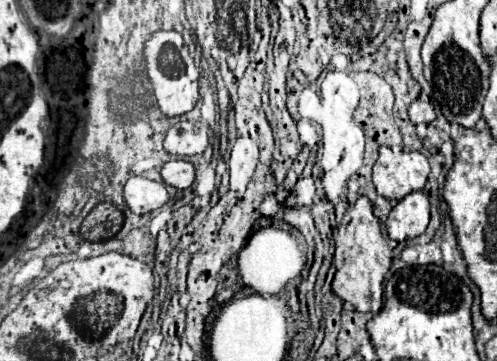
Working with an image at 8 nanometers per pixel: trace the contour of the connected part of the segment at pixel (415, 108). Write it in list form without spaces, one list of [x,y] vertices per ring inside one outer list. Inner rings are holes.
[[[418,98],[418,100],[412,102],[408,114],[410,114],[410,120],[414,124],[428,124],[428,122],[432,122],[436,118],[430,100],[422,100],[422,98]]]

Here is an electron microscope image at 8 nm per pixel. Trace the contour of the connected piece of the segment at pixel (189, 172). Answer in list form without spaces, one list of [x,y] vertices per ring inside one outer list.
[[[168,160],[162,166],[160,176],[162,176],[164,184],[170,184],[170,186],[174,186],[178,190],[184,190],[184,188],[192,186],[196,170],[188,160]]]

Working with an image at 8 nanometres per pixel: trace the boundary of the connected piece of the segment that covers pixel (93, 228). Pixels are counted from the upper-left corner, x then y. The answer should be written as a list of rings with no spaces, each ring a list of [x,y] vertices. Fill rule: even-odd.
[[[100,202],[82,222],[80,234],[82,238],[90,242],[102,242],[112,236],[122,228],[124,216],[122,212],[112,204],[112,202]]]

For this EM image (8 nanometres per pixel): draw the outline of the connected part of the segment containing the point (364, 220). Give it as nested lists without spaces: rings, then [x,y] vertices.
[[[360,196],[350,212],[344,214],[342,224],[334,236],[336,252],[334,252],[334,266],[336,276],[332,280],[334,294],[350,302],[358,312],[380,312],[382,308],[382,282],[392,262],[392,248],[384,240],[380,232],[380,222],[372,214],[372,204],[366,196]]]

